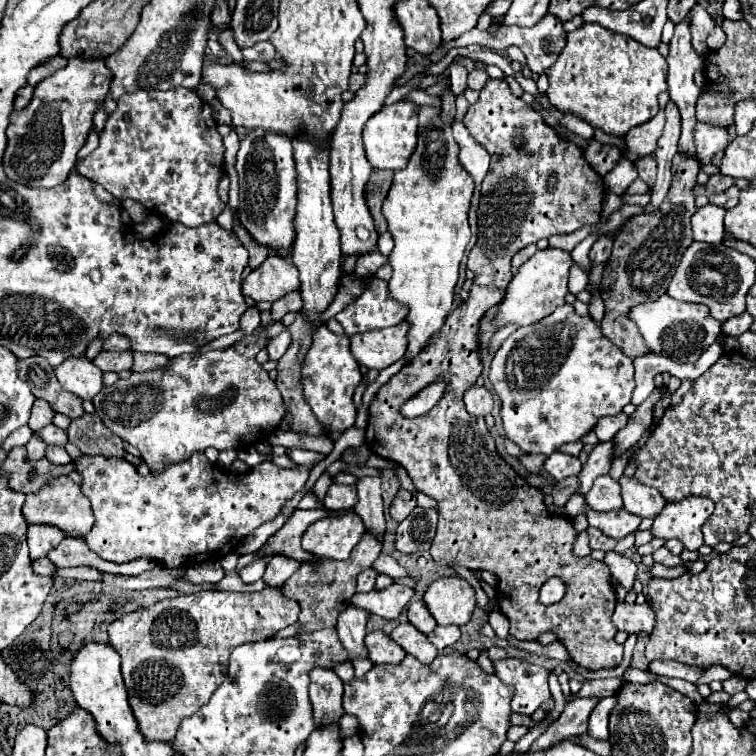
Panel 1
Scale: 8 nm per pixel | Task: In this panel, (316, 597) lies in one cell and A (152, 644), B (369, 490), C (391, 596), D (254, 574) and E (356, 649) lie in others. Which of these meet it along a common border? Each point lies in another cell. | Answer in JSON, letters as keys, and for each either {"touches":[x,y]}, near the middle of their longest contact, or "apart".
{"A":{"touches":[296,601]},"B":{"touches":[374,533]},"C":{"touches":[350,597]},"D":"apart","E":{"touches":[339,615]}}

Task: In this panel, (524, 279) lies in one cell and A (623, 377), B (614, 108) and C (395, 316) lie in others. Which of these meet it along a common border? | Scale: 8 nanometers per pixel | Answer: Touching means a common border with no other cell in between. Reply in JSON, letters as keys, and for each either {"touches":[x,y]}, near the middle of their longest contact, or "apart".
{"A":{"touches":[542,319]},"B":"apart","C":"apart"}

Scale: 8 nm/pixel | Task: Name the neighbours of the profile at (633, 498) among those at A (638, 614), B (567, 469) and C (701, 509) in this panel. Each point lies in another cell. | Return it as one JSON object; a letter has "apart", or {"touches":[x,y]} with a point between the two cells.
{"A":"apart","B":"apart","C":{"touches":[660,512]}}

